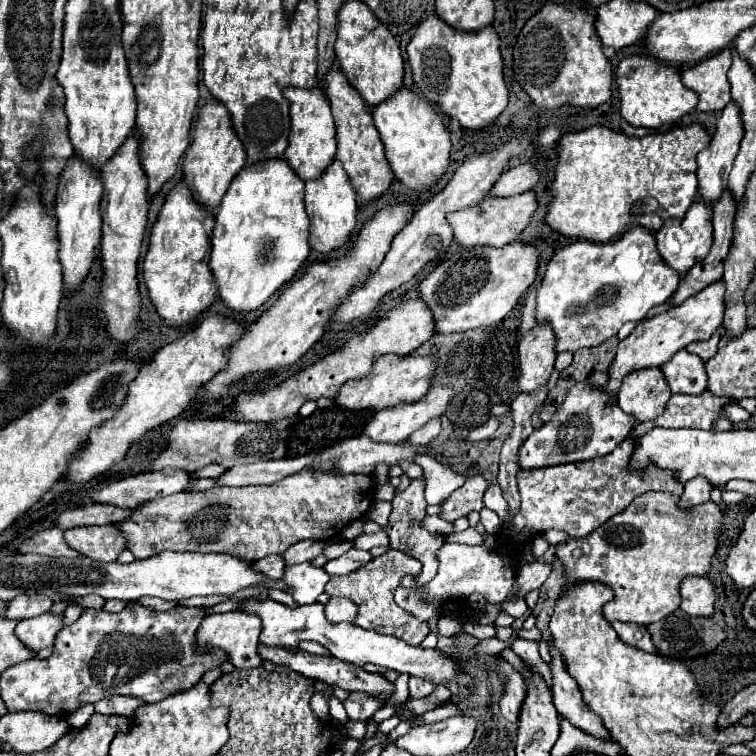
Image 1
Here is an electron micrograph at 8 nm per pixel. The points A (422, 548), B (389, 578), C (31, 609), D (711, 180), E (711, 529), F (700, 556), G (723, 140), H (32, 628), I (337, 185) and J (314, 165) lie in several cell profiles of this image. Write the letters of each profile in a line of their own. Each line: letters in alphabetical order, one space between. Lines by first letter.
A
B
C
D G
E F
H
I
J

